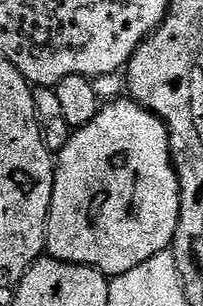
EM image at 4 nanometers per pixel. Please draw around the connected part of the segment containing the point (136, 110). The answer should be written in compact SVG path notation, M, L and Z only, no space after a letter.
M123 98L123 100L114 100L111 104L103 103L99 107L96 118L92 118L92 122L88 122L88 126L71 131L70 141L56 156L52 202L50 203L50 213L46 219L45 251L49 255L56 260L99 268L108 278L128 274L128 270L140 266L140 262L148 262L148 258L152 258L152 254L160 254L173 245L179 218L180 186L178 185L178 175L174 169L174 164L170 161L170 132L166 128L166 123L160 117L152 114L147 108L140 106L134 100Z

